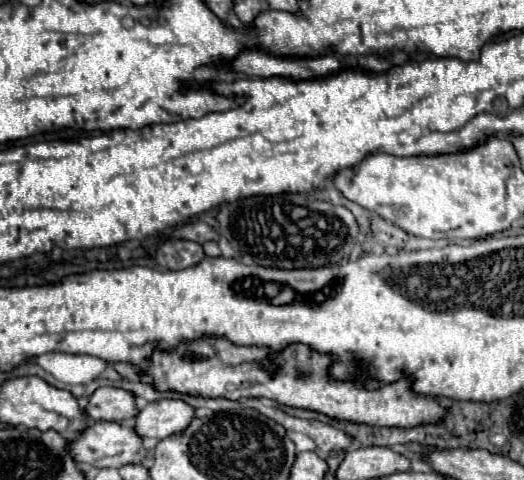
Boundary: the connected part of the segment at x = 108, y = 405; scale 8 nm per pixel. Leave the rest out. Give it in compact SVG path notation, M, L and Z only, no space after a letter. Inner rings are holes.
M99 388L85 408L87 416L93 420L109 420L109 422L121 422L131 420L137 416L139 408L135 404L135 394L127 392L123 388Z

